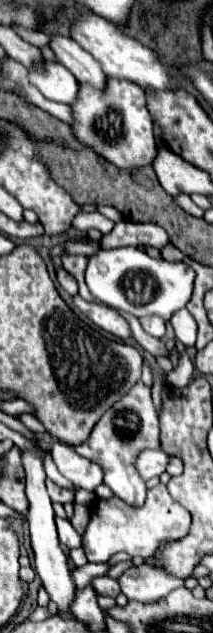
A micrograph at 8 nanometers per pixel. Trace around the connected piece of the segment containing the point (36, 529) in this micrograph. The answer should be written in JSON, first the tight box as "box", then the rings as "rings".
{"box":[21,441,75,615],"rings":[[[33,441],[35,449],[33,451],[21,451],[21,461],[27,473],[27,499],[29,499],[29,513],[27,513],[27,523],[31,529],[31,547],[35,553],[35,569],[37,575],[43,581],[45,591],[49,593],[51,601],[57,605],[59,615],[67,615],[69,607],[75,599],[75,583],[71,577],[71,569],[67,563],[67,555],[61,549],[61,543],[57,539],[57,529],[55,529],[55,513],[53,513],[53,505],[51,499],[47,495],[45,489],[45,471],[43,471],[43,461],[41,461],[41,453],[39,453],[39,445]]]}

